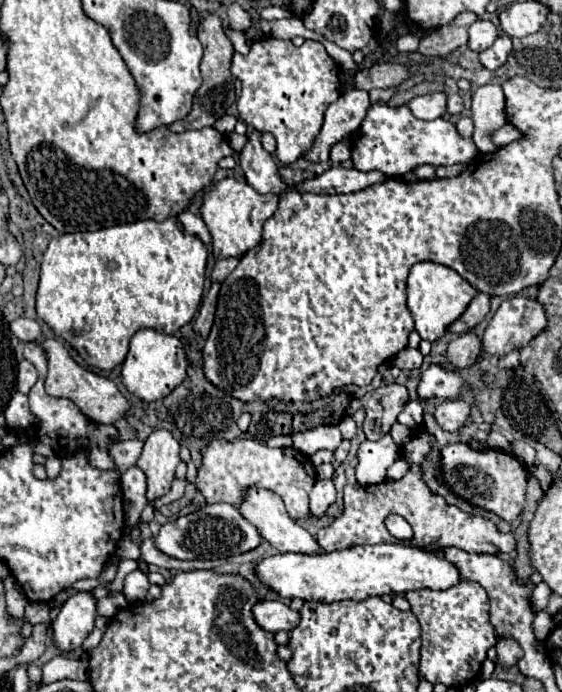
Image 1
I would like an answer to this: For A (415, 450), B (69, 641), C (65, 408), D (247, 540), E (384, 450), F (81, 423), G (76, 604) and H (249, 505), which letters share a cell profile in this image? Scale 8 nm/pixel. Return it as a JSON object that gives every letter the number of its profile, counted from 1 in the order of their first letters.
{"A":1,"B":2,"C":3,"D":4,"E":5,"F":3,"G":2,"H":6}

